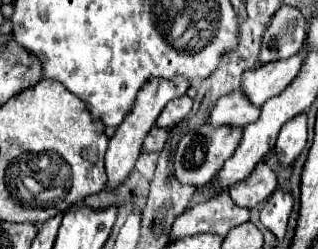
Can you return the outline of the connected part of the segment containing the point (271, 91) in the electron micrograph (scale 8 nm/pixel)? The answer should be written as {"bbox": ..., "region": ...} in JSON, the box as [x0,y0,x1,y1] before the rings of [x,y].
{"bbox":[239,56,301,106],"region":[[[301,56],[269,62],[263,66],[253,66],[241,74],[239,90],[249,98],[251,104],[261,106],[269,98],[281,94],[281,90],[291,84],[295,74],[299,72],[299,66]]]}

